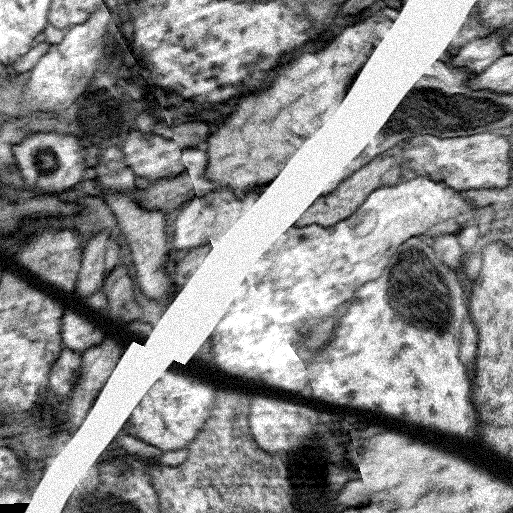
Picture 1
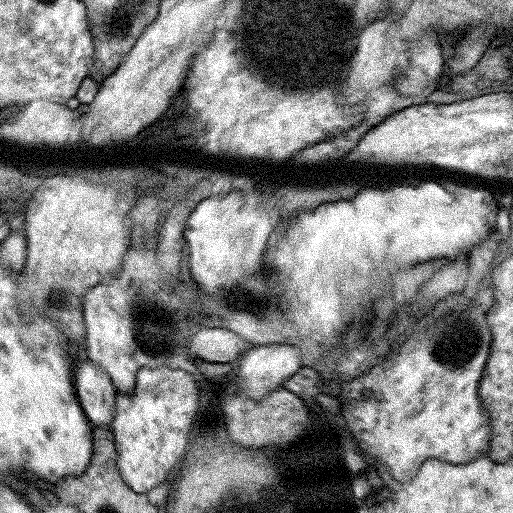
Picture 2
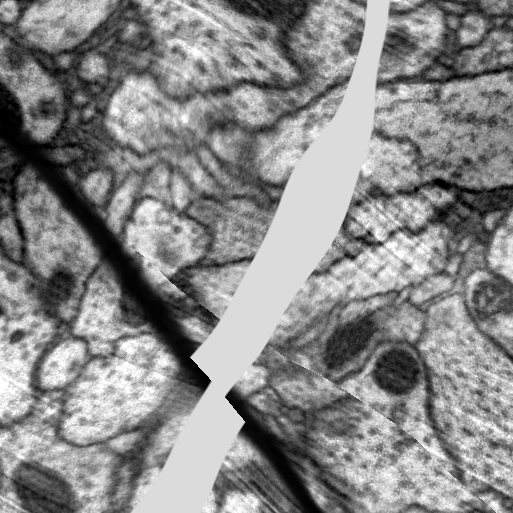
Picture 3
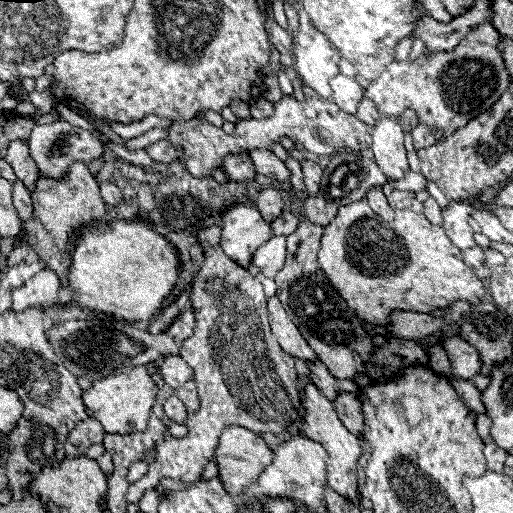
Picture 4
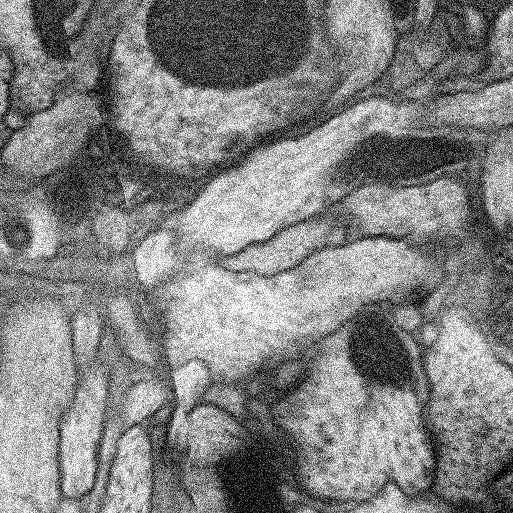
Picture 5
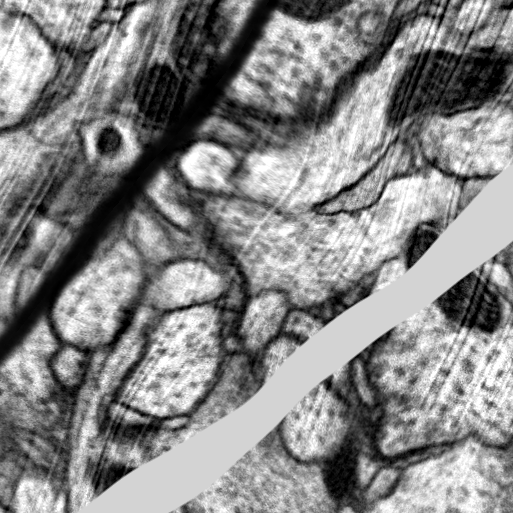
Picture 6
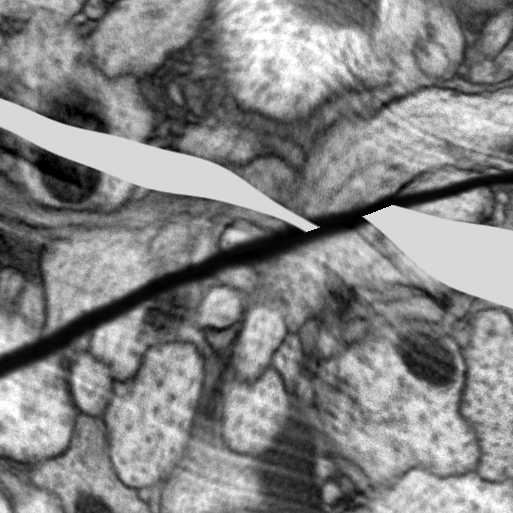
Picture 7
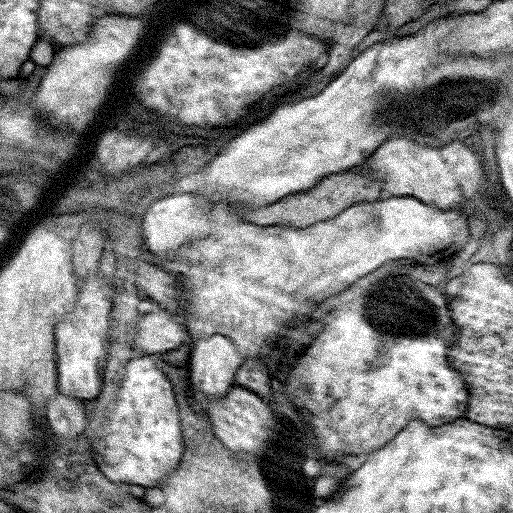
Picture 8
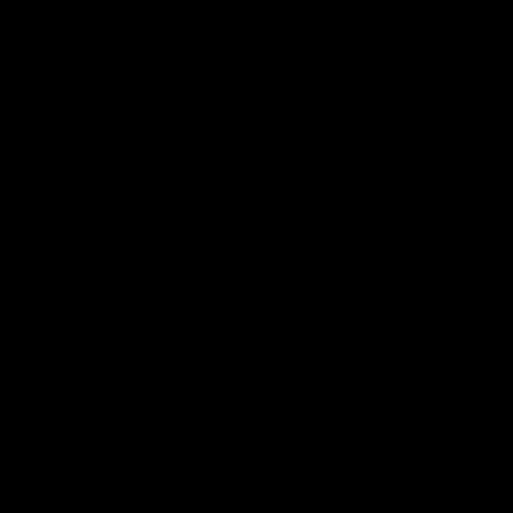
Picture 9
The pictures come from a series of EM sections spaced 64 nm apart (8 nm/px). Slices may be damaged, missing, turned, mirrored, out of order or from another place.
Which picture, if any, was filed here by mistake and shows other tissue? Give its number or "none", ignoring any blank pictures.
4

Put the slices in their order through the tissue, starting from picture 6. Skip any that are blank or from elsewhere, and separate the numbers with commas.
6, 1, 5, 8, 7, 2, 3

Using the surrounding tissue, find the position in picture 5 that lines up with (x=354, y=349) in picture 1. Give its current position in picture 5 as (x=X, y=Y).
(x=324, y=397)

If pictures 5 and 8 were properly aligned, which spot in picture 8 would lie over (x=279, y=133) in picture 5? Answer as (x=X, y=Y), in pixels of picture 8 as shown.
(x=296, y=94)

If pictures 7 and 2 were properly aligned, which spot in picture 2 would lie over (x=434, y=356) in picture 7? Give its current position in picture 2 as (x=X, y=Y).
(x=460, y=332)

